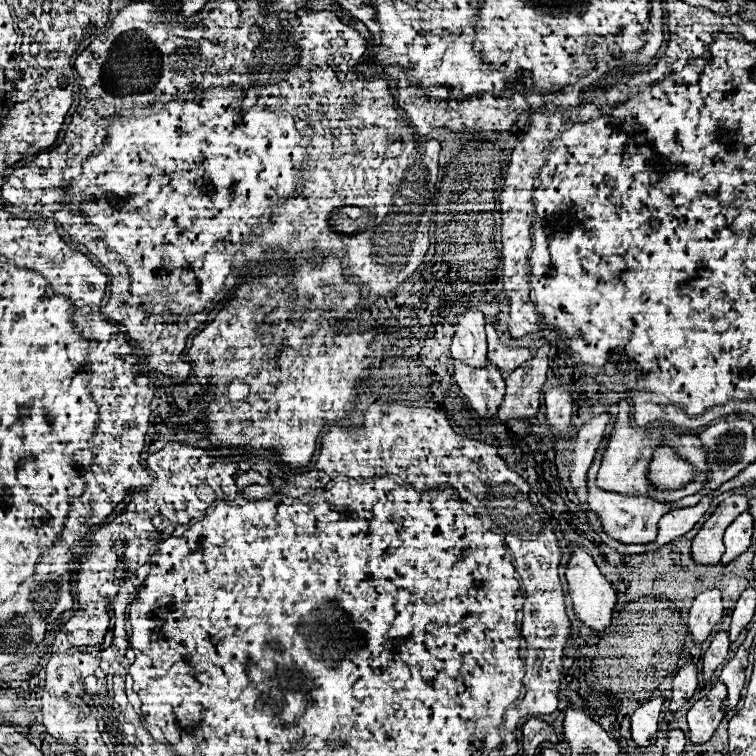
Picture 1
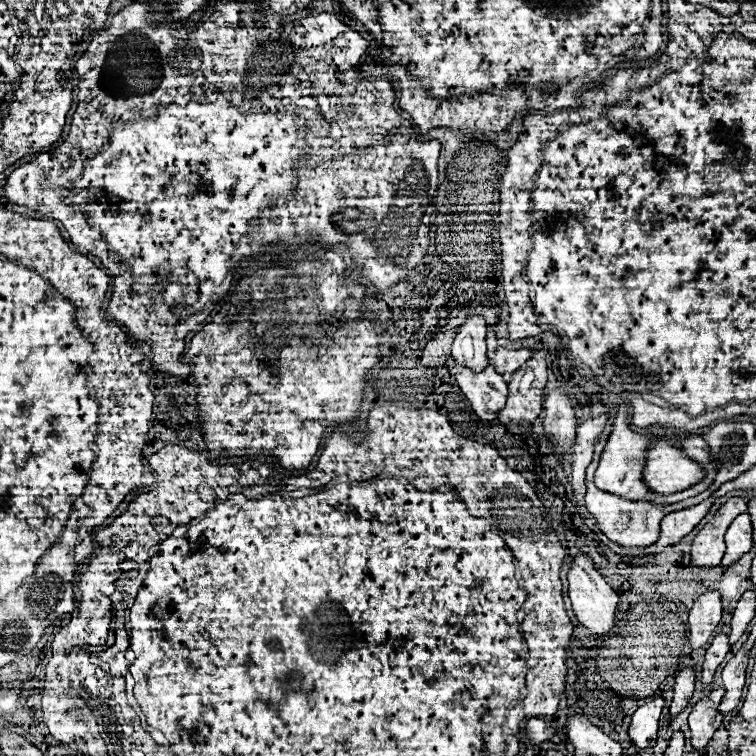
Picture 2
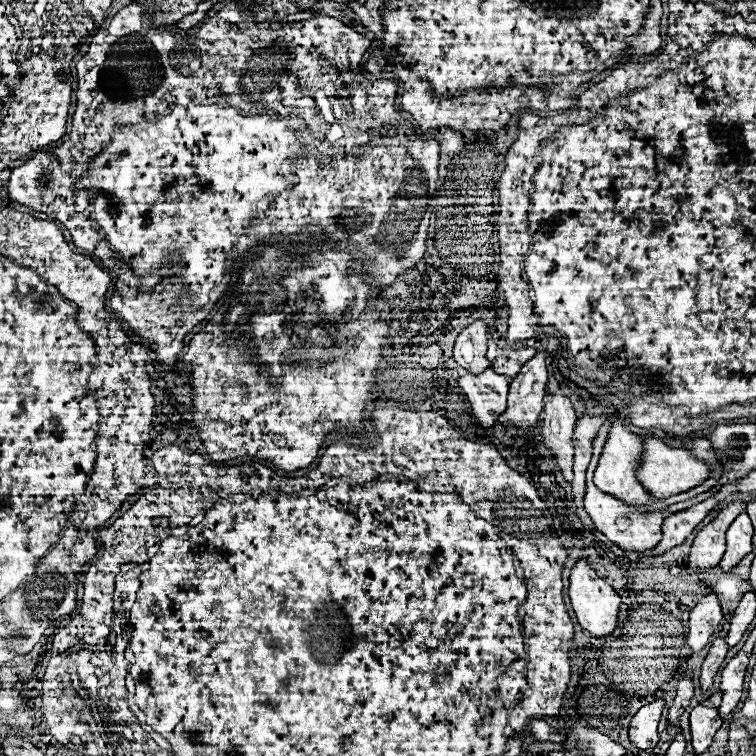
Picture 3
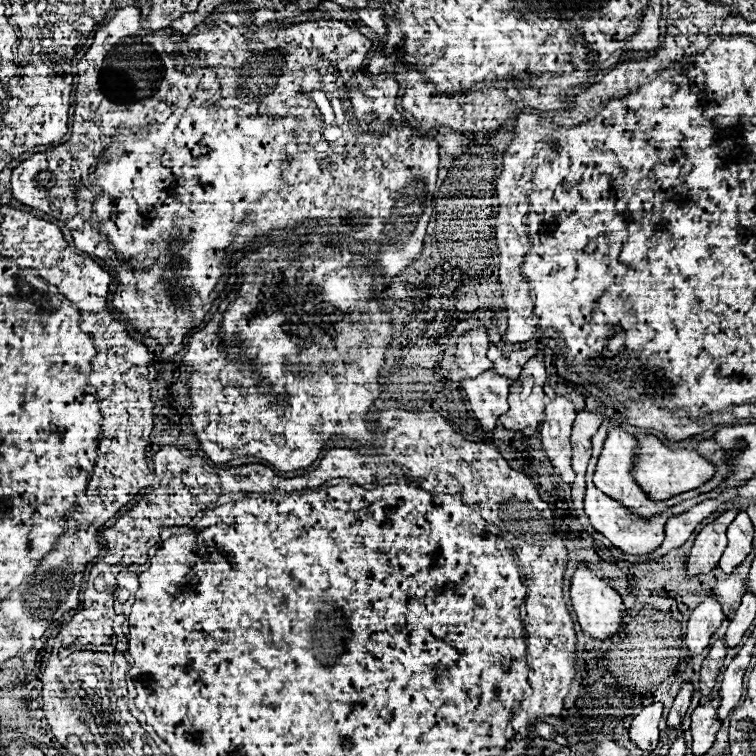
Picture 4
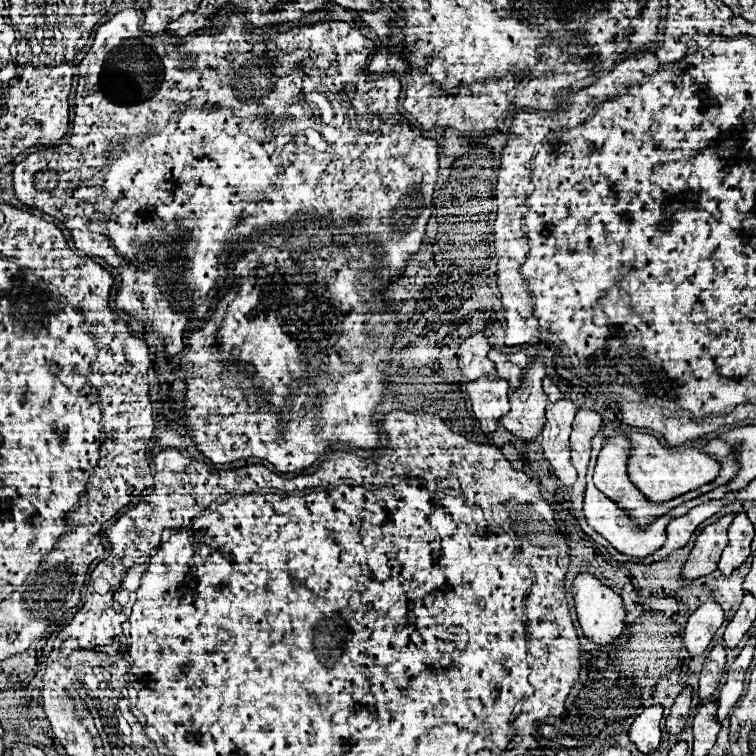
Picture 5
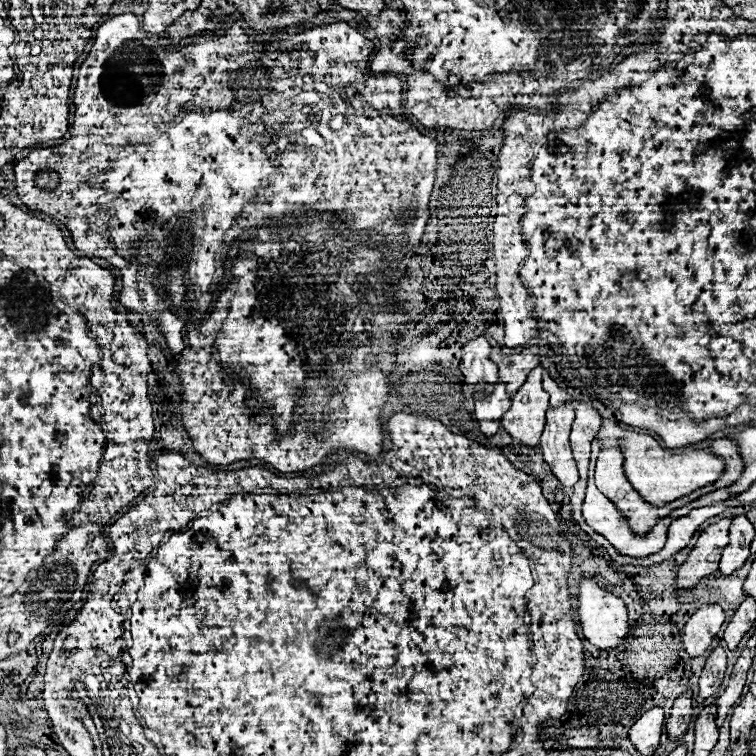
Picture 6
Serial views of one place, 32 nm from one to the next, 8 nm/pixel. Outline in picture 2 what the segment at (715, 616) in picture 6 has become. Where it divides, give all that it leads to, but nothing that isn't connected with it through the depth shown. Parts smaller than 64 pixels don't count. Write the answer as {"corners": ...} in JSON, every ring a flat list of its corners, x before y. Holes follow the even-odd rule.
{"corners":[[716,590,704,592,698,596,690,610,688,618,688,628,690,628,690,644,692,648,702,648,712,632,716,630,718,622,722,618,722,604,720,604,720,594]]}

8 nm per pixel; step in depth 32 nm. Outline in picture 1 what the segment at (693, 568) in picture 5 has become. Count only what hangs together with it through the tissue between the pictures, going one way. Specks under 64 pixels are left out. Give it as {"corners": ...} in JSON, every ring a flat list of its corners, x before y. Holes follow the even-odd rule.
{"corners":[[736,494,728,496,724,502,718,504,714,514,708,518,708,522,698,530,696,538,692,540,692,558,698,564,718,564,724,554,722,536,726,528,732,524,732,520,746,512,750,504,750,496]]}

